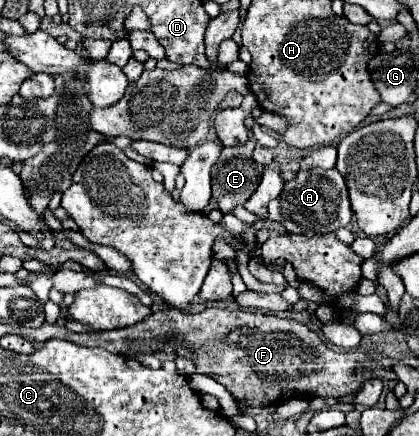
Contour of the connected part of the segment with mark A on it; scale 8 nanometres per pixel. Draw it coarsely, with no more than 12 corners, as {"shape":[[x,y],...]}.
{"shape":[[299,170],[265,220],[317,236],[349,226],[333,170]]}

